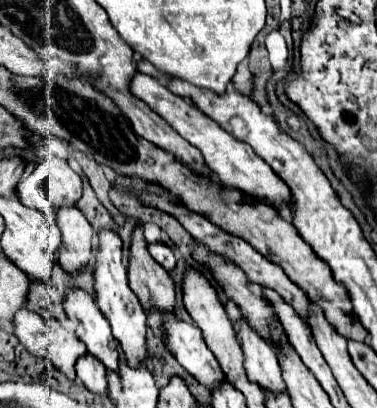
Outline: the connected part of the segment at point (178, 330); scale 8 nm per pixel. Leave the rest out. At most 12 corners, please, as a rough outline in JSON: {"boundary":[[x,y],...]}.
{"boundary":[[165,314],[165,346],[203,386],[225,374],[195,324]]}

